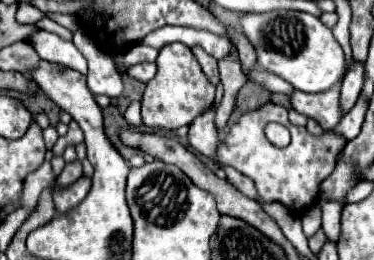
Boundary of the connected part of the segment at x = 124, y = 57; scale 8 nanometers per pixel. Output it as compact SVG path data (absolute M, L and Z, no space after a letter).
M137 44L137 46L131 46L129 50L123 50L119 54L113 56L113 60L117 64L125 64L125 66L133 66L133 64L139 64L139 62L155 62L157 58L157 50L151 48L151 46L145 46L145 44Z

